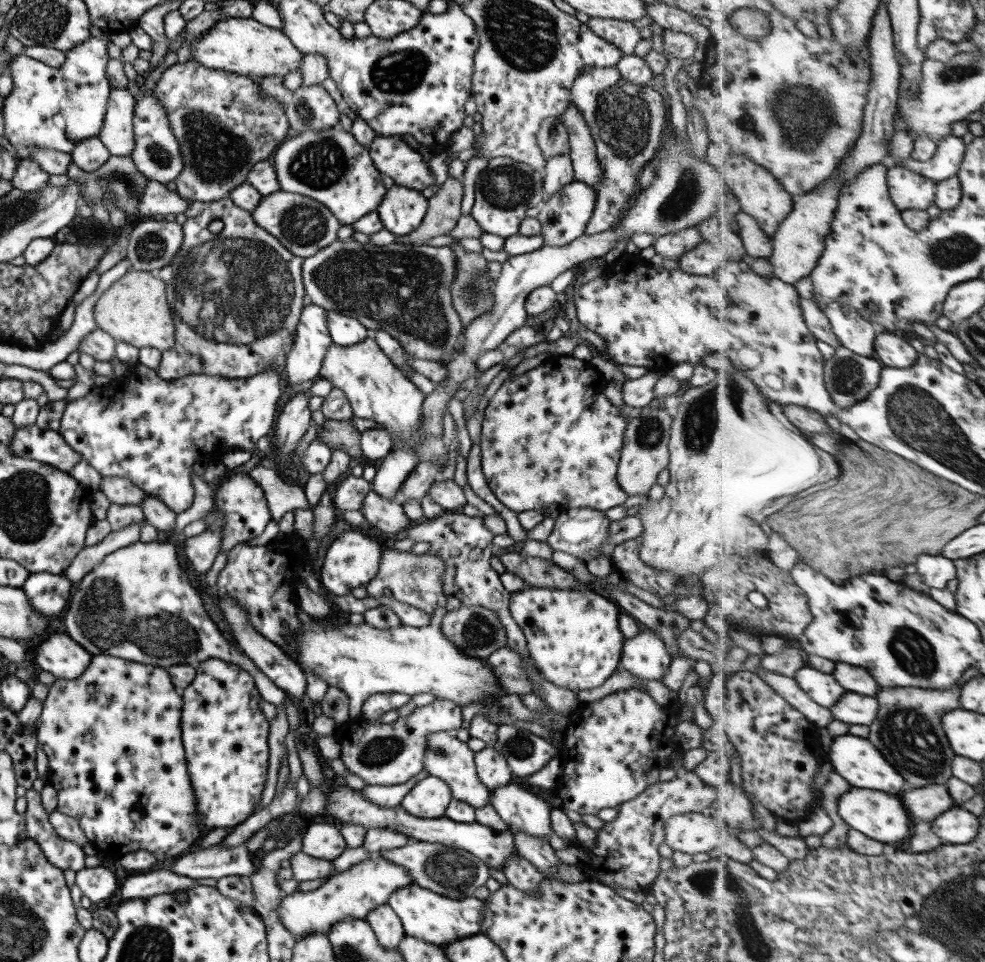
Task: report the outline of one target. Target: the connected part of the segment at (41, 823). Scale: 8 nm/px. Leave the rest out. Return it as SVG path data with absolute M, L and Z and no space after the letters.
M32 789L24 795L27 801L27 809L24 816L25 836L35 840L41 848L43 856L49 864L57 866L61 871L82 870L86 854L75 842L69 842L60 836L50 826L48 815L40 806L40 795Z

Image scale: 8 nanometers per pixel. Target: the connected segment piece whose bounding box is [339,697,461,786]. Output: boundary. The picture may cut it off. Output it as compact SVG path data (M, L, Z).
M439 697L427 705L413 708L405 718L391 723L366 722L347 732L339 742L340 759L348 774L357 776L365 785L392 786L407 783L422 769L425 736L439 731L454 733L461 726L459 706Z

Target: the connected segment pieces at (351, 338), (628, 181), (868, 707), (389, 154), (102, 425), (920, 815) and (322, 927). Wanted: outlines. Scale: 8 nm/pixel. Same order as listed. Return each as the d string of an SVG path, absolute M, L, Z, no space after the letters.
M325 312L328 334L332 343L337 346L349 346L359 343L369 337L369 330L365 329L357 320L343 316L339 312Z
M593 68L580 72L572 82L570 100L581 112L592 136L595 157L603 171L603 180L595 186L595 206L585 224L585 235L594 235L615 226L631 196L639 190L635 177L661 149L665 125L665 106L657 91L649 92L640 85L623 80L617 69Z
M847 691L837 705L830 708L835 719L849 725L863 724L872 726L879 714L879 700L875 696Z
M400 135L373 137L368 146L373 165L397 186L421 191L435 180L418 151Z
M138 363L136 367L121 376L116 382L115 380L99 381L91 388L91 392L83 398L67 402L63 410L62 417L57 432L61 438L65 440L65 444L74 450L79 456L82 456L89 466L93 467L102 477L103 476L119 476L119 478L127 478L137 488L143 490L144 493L153 497L157 497L169 510L175 513L183 512L191 506L193 500L193 486L191 485L192 465L198 462L204 454L212 454L213 452L226 453L233 448L243 448L243 450L253 451L256 448L256 442L261 438L269 435L273 429L276 414L276 403L280 396L281 384L279 384L279 376L277 372L269 366L265 372L257 372L249 378L235 378L228 380L223 376L209 376L209 374L189 374L175 378L175 380L163 380L161 376L157 376L157 368L147 368L143 364Z
M943 784L917 788L913 792L907 792L903 800L905 808L909 808L909 814L915 820L927 820L927 822L934 822L939 814L957 806L956 802L953 802L953 796L949 794L948 786Z
M374 855L367 860L361 860L359 864L353 864L349 870L329 878L313 891L293 891L281 897L275 912L279 922L285 926L285 930L289 930L297 939L311 932L326 935L329 932L329 926L345 918L364 920L369 910L386 904L393 891L411 884L411 878L399 864L393 864L383 856Z

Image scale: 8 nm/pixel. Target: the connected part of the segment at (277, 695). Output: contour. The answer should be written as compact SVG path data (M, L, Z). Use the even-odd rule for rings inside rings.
M169 536L163 543L157 540L144 544L137 541L107 553L81 578L77 589L71 594L71 599L63 612L65 633L89 654L104 653L164 669L176 664L188 664L194 667L197 663L212 658L236 664L253 677L255 688L265 702L285 710L287 695L283 690L277 688L236 645L231 645L205 613L197 590L191 586L183 568L179 565L174 541L174 536Z

